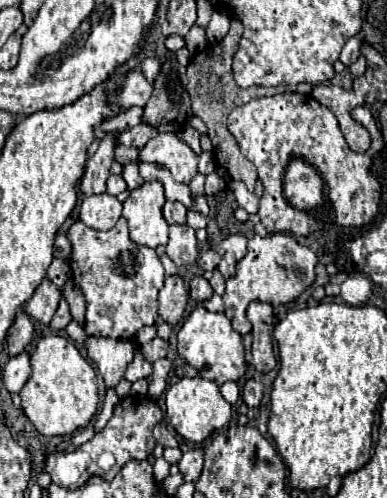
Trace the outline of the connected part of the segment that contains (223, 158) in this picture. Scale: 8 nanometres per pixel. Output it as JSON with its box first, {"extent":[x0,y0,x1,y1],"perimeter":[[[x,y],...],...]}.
{"extent":[187,18,258,192],"perimeter":[[[234,18],[232,26],[230,26],[230,32],[226,34],[226,38],[222,42],[198,52],[190,60],[190,64],[188,64],[189,82],[187,90],[190,100],[192,100],[192,114],[202,118],[204,124],[208,126],[208,136],[210,136],[212,144],[214,144],[216,162],[220,166],[228,168],[232,180],[242,180],[246,184],[246,188],[250,192],[254,192],[254,184],[258,180],[256,166],[242,156],[242,152],[238,150],[238,144],[234,142],[234,136],[226,128],[226,118],[228,118],[230,110],[236,108],[236,82],[232,78],[232,58],[234,52],[238,50],[238,42],[242,38],[242,32],[244,32],[242,22]]]}

